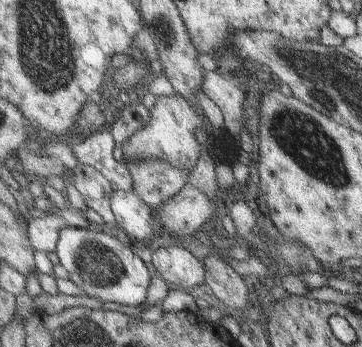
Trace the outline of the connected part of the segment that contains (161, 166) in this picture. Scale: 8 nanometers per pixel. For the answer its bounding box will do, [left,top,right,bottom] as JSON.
[126,159,191,211]

